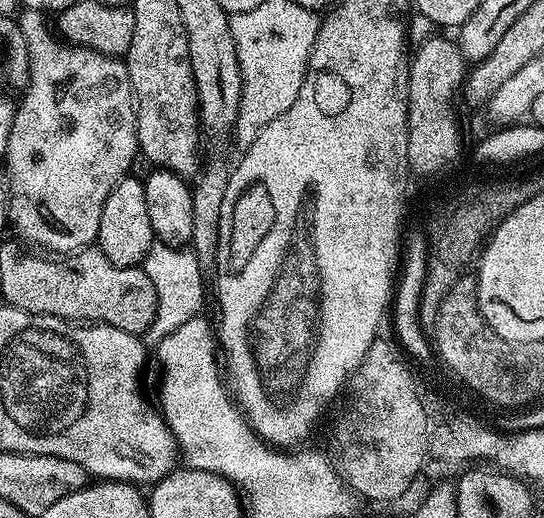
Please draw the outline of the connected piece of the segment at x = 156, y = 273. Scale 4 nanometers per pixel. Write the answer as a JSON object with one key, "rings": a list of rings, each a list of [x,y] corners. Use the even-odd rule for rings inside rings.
{"rings":[[[158,242],[151,245],[141,267],[149,282],[153,282],[153,290],[157,292],[155,320],[142,332],[141,339],[144,345],[157,346],[165,334],[173,333],[183,322],[200,315],[204,269],[190,247]]]}

